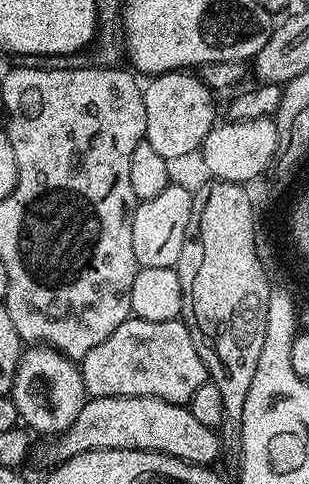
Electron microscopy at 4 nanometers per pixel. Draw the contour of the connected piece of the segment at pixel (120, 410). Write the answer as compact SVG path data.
M133 395L89 398L82 405L78 417L74 417L74 425L70 425L68 431L49 443L52 444L48 447L48 455L53 464L64 463L70 457L87 451L122 449L153 451L201 465L215 464L215 459L222 455L219 434L213 428L201 425L185 404Z

